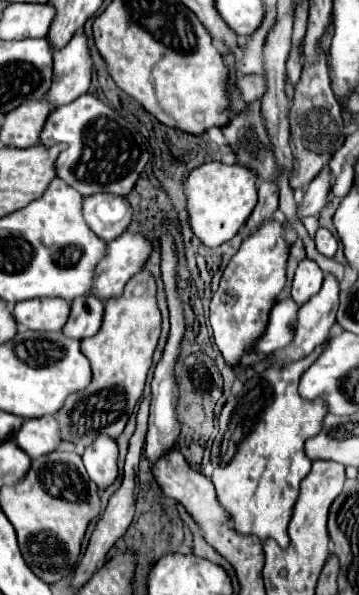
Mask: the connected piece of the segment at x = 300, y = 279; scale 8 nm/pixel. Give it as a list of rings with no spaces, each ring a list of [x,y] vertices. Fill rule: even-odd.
[[[303,259],[297,265],[293,283],[291,283],[291,297],[303,305],[305,301],[309,301],[309,297],[313,297],[323,283],[323,271],[319,269],[319,265],[313,259]]]

